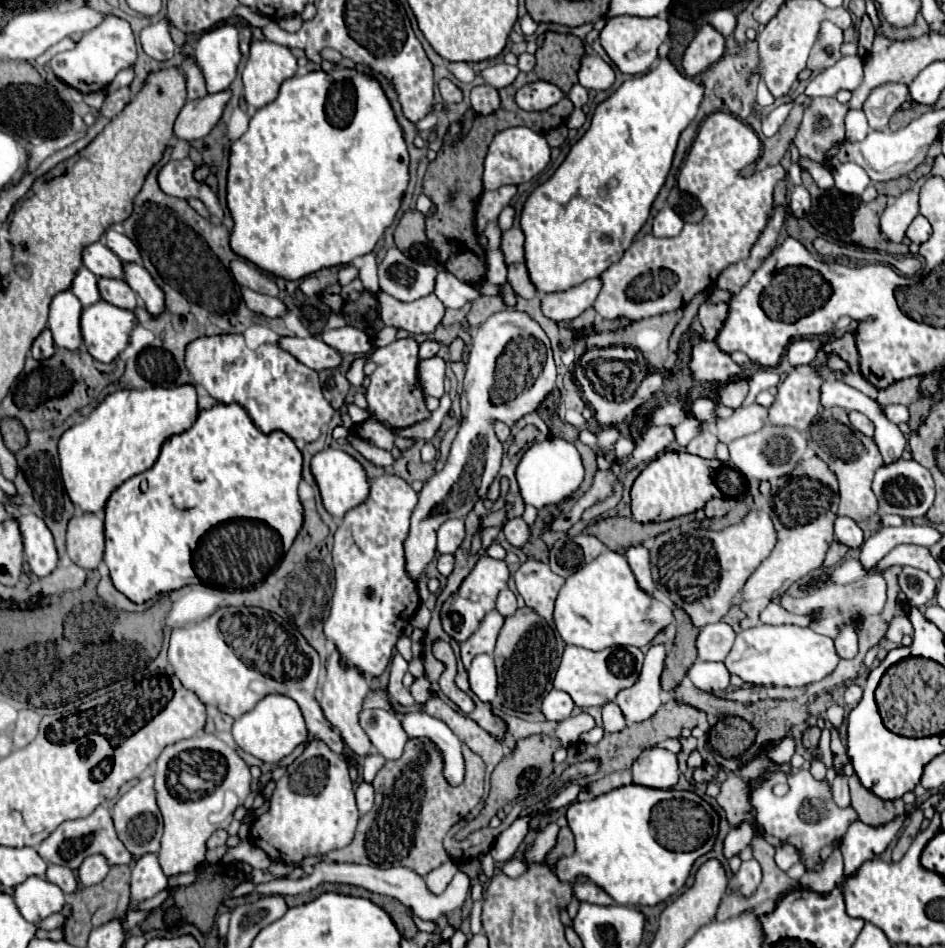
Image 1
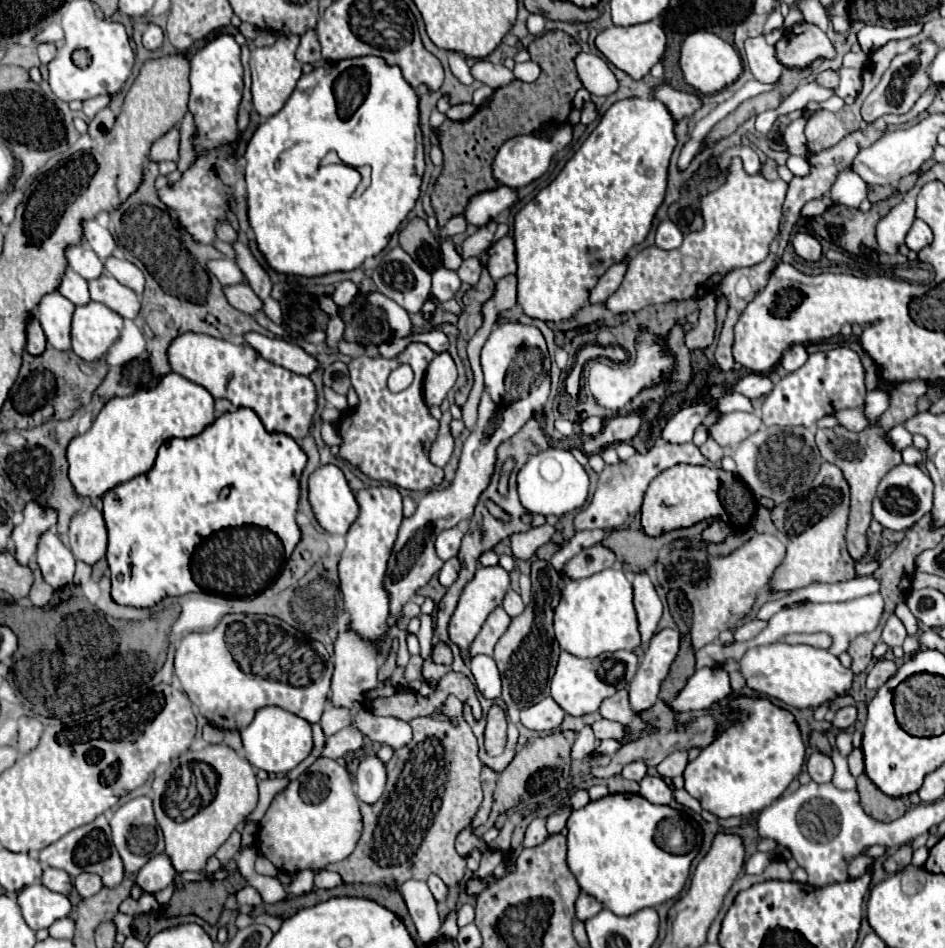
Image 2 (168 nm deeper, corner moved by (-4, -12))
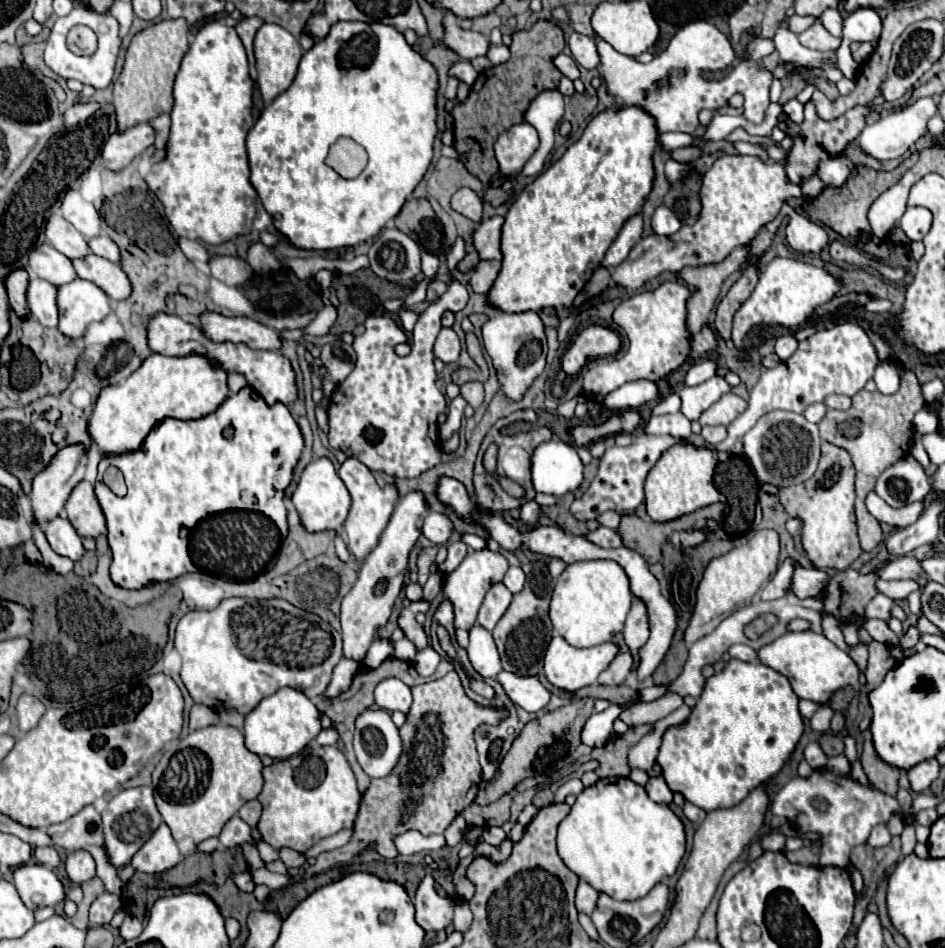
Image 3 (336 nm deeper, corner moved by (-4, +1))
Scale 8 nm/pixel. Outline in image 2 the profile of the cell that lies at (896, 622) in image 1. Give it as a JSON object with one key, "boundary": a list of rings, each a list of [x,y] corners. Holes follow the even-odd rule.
{"boundary":[[[893,614],[887,624],[883,626],[883,634],[881,634],[881,640],[889,646],[889,648],[895,648],[895,646],[903,646],[903,640],[907,638],[907,632],[905,632],[905,626],[903,622]]]}

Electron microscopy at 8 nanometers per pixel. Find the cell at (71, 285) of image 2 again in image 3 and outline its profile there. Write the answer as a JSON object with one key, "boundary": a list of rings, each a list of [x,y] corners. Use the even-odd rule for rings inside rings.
{"boundary":[[[49,243],[37,245],[29,253],[27,271],[39,279],[49,281],[51,285],[63,285],[77,277],[75,269],[71,265],[71,259],[67,259],[63,253],[59,253]]]}

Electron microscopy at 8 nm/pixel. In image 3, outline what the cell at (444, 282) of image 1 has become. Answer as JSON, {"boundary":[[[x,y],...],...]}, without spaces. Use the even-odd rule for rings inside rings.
{"boundary":[[[421,253],[421,269],[423,269],[423,273],[425,273],[423,285],[435,277],[437,267],[439,267],[439,259],[437,259],[435,255],[431,255],[431,253]]]}

